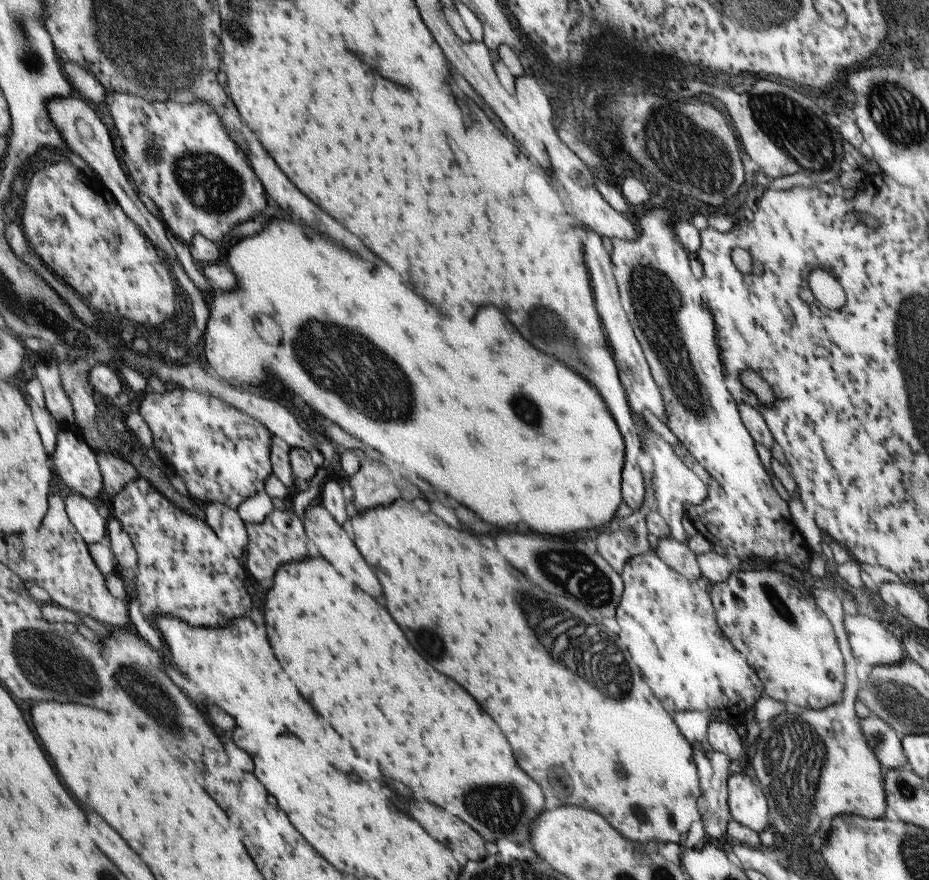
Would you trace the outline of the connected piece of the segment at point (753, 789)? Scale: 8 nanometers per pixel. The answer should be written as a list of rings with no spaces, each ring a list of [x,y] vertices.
[[[751,771],[733,773],[728,777],[727,787],[732,819],[757,833],[771,829],[768,817],[771,810],[766,806],[764,793]]]

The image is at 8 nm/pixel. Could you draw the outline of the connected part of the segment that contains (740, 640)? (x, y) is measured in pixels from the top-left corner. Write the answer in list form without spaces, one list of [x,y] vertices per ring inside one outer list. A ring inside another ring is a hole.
[[[744,566],[728,580],[709,586],[717,625],[757,672],[764,694],[814,710],[843,699],[844,658],[836,634],[826,613],[803,590],[796,575],[785,575],[766,566],[761,570]]]

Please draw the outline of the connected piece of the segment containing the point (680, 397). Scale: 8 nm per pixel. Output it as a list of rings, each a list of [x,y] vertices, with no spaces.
[[[654,208],[650,210],[646,216],[644,216],[644,224],[642,228],[639,228],[639,237],[633,241],[627,241],[624,239],[612,239],[613,244],[612,264],[614,264],[614,278],[616,279],[619,287],[619,294],[621,295],[621,303],[624,305],[624,309],[628,318],[630,319],[634,334],[640,342],[644,356],[646,357],[647,363],[649,364],[653,379],[656,381],[660,394],[663,398],[665,406],[665,420],[666,426],[674,433],[674,436],[678,438],[680,444],[684,445],[690,454],[700,463],[700,466],[722,486],[725,490],[726,496],[730,500],[740,501],[745,500],[746,503],[754,503],[754,512],[760,516],[760,518],[766,518],[766,520],[780,520],[780,518],[788,518],[791,514],[789,513],[788,501],[783,500],[778,492],[772,485],[772,480],[768,476],[766,469],[760,462],[756,450],[754,450],[754,440],[748,432],[748,429],[742,422],[738,406],[734,402],[733,396],[730,396],[731,392],[728,392],[729,388],[726,388],[727,384],[724,384],[724,368],[722,368],[722,361],[720,360],[720,348],[716,346],[716,324],[714,324],[714,316],[710,312],[710,308],[705,302],[702,302],[703,294],[700,290],[700,282],[693,275],[690,270],[690,264],[688,264],[688,252],[684,250],[682,243],[677,239],[674,222],[676,222],[676,212],[670,210],[670,208]]]

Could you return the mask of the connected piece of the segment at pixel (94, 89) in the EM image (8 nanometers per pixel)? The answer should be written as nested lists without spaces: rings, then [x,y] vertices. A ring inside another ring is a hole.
[[[66,63],[64,70],[78,94],[82,94],[86,100],[96,104],[106,102],[109,92],[91,70],[85,69],[78,63]]]

